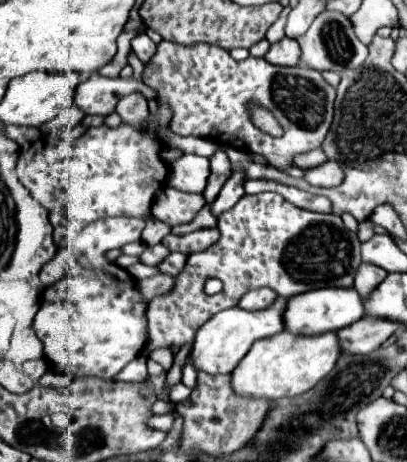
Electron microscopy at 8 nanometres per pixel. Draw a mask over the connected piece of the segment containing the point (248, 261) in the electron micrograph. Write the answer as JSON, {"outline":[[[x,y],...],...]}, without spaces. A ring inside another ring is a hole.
{"outline":[[[257,193],[257,195],[243,195],[235,207],[225,211],[219,217],[217,229],[221,233],[219,241],[211,247],[191,253],[183,271],[175,277],[175,285],[171,291],[157,295],[149,301],[147,321],[151,333],[153,347],[169,347],[169,345],[185,345],[193,341],[195,331],[207,319],[211,319],[217,311],[227,307],[235,307],[237,301],[251,289],[269,287],[279,297],[293,297],[297,293],[305,293],[319,287],[353,287],[355,271],[361,265],[361,241],[355,231],[349,231],[339,215],[325,215],[299,209],[285,201],[277,193]],[[207,277],[217,277],[223,281],[223,291],[217,295],[205,295],[203,283]]]}

